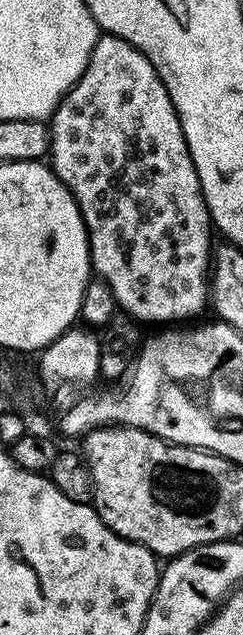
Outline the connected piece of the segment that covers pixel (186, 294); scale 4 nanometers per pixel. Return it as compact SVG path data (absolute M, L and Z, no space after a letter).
M111 35L97 36L86 71L72 90L61 99L59 107L50 118L50 168L56 178L72 193L80 208L84 225L88 228L88 254L92 257L92 273L107 283L110 291L114 291L117 306L123 312L125 309L133 317L133 322L145 321L148 325L168 327L173 323L187 322L184 321L187 317L196 317L206 309L210 301L210 262L214 256L212 219L208 216L204 192L200 190L198 171L188 150L182 123L174 111L174 103L170 103L170 95L162 79L154 71L150 59L146 59L146 55L142 55L142 51L135 49L128 41Z

